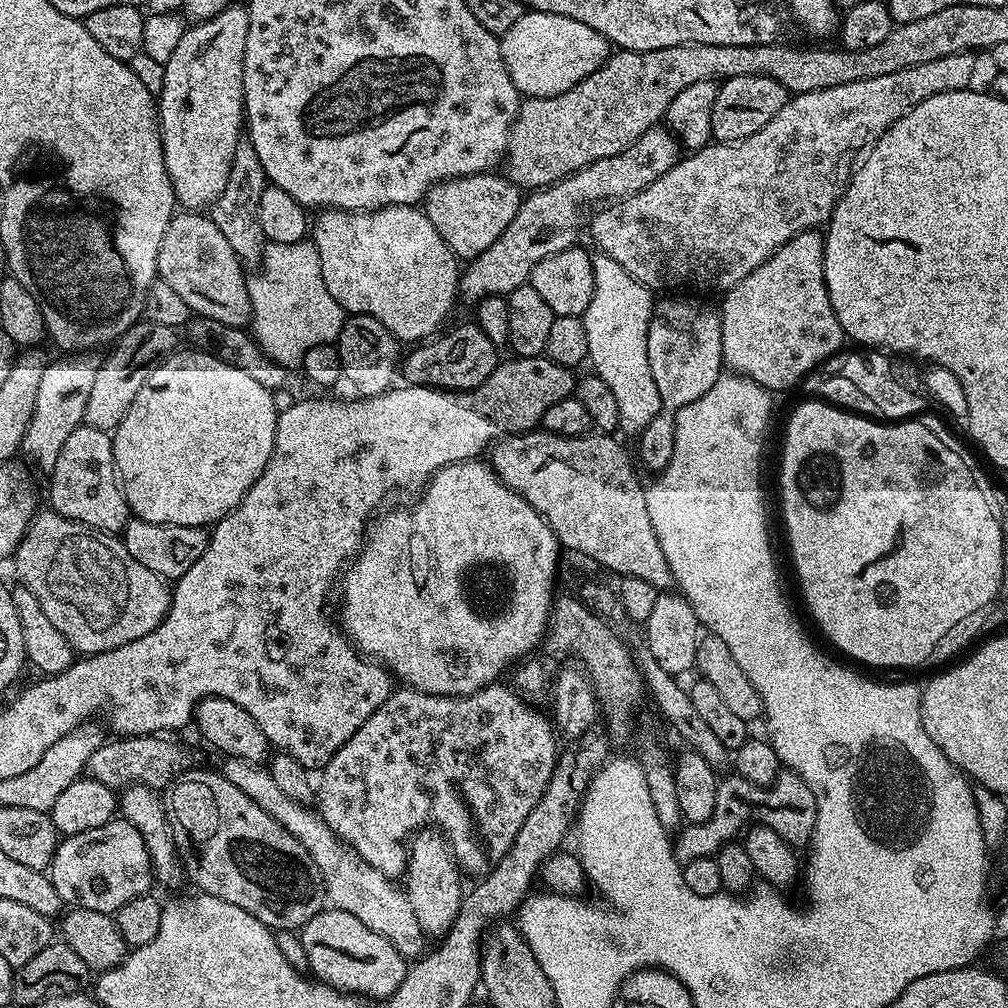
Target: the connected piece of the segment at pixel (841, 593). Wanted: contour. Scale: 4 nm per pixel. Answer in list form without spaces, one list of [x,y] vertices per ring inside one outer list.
[[[808,398],[805,401],[805,404],[793,410],[788,420],[788,429],[784,432],[784,453],[780,456],[780,512],[784,515],[784,532],[788,535],[792,564],[800,579],[800,592],[817,626],[837,648],[837,653],[845,652],[849,661],[857,660],[852,661],[857,665],[913,669],[913,665],[925,656],[940,633],[947,631],[961,616],[967,617],[968,612],[974,614],[982,610],[1000,595],[1002,554],[1006,551],[1006,539],[978,490],[973,469],[968,469],[967,462],[959,456],[955,447],[940,444],[936,436],[928,436],[924,428],[916,428],[913,420],[912,428],[897,428],[894,422],[881,422],[876,418],[835,408],[823,400]]]

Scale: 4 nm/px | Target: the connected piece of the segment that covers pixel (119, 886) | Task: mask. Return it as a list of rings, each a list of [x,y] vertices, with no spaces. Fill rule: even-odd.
[[[123,818],[107,820],[102,826],[94,826],[94,830],[86,830],[82,834],[64,836],[56,846],[50,865],[50,875],[54,882],[54,890],[64,899],[65,905],[86,910],[98,910],[115,914],[130,898],[138,898],[149,891],[154,884],[150,854],[146,850],[146,842],[142,842],[142,834],[134,830],[131,822]]]

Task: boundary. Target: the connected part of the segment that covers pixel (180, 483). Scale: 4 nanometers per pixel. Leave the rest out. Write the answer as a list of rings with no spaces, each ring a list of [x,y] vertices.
[[[180,350],[169,356],[167,360],[157,364],[156,369],[150,374],[150,378],[146,378],[142,390],[138,390],[138,398],[134,398],[134,402],[126,414],[126,418],[122,418],[116,431],[111,433],[116,475],[121,488],[124,489],[129,513],[137,520],[158,522],[159,524],[198,526],[199,528],[215,526],[223,516],[229,516],[240,505],[242,498],[250,490],[250,486],[254,486],[254,482],[262,474],[262,470],[274,450],[277,415],[278,409],[273,393],[260,386],[245,371],[219,361],[216,356],[211,356],[204,350],[199,350],[199,352]]]

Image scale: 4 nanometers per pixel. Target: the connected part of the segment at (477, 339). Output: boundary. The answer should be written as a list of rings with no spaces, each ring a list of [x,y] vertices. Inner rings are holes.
[[[468,322],[453,332],[445,331],[427,342],[421,343],[402,360],[402,376],[409,385],[422,388],[445,388],[447,392],[464,392],[476,388],[494,371],[498,363],[498,346],[482,334],[475,322]]]

